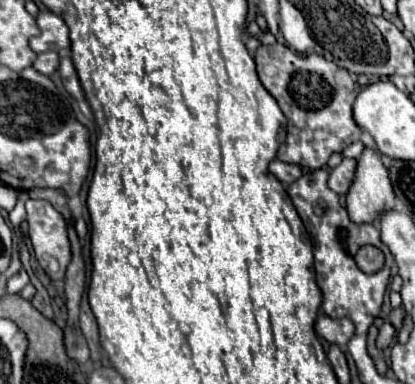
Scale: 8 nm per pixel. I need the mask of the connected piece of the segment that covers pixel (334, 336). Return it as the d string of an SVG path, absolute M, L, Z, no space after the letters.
M318 317L316 321L316 333L324 337L328 343L338 345L340 349L346 347L346 343L354 337L354 323L344 317L344 319L330 319L330 317Z

